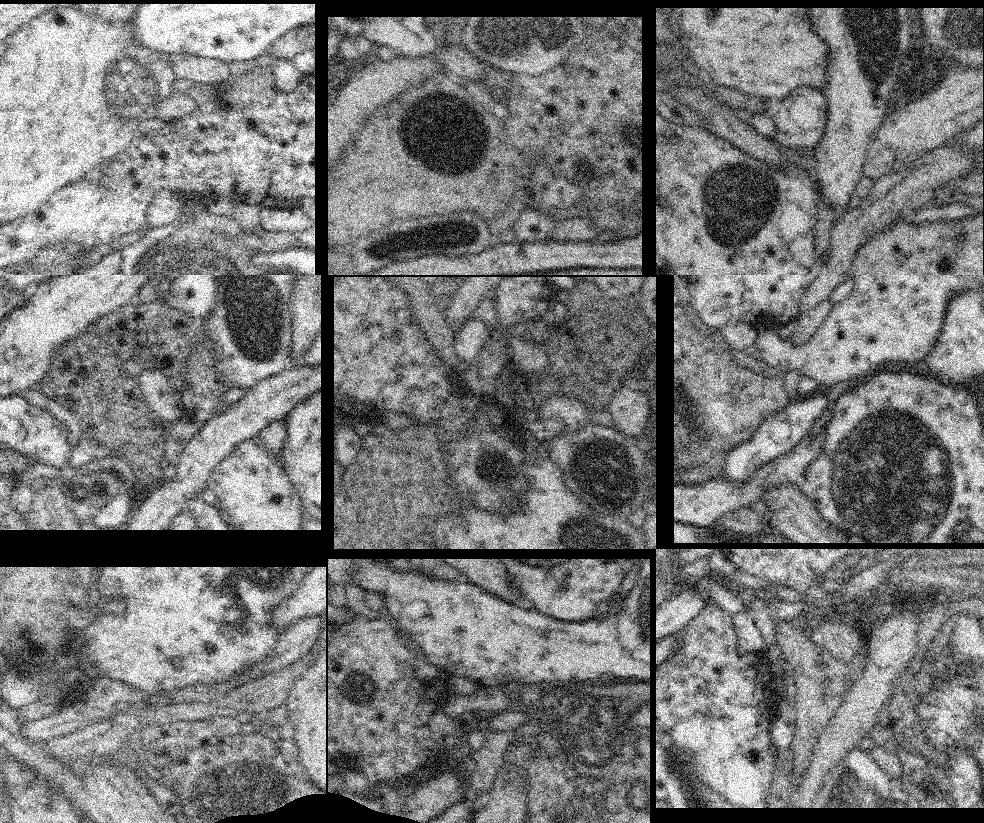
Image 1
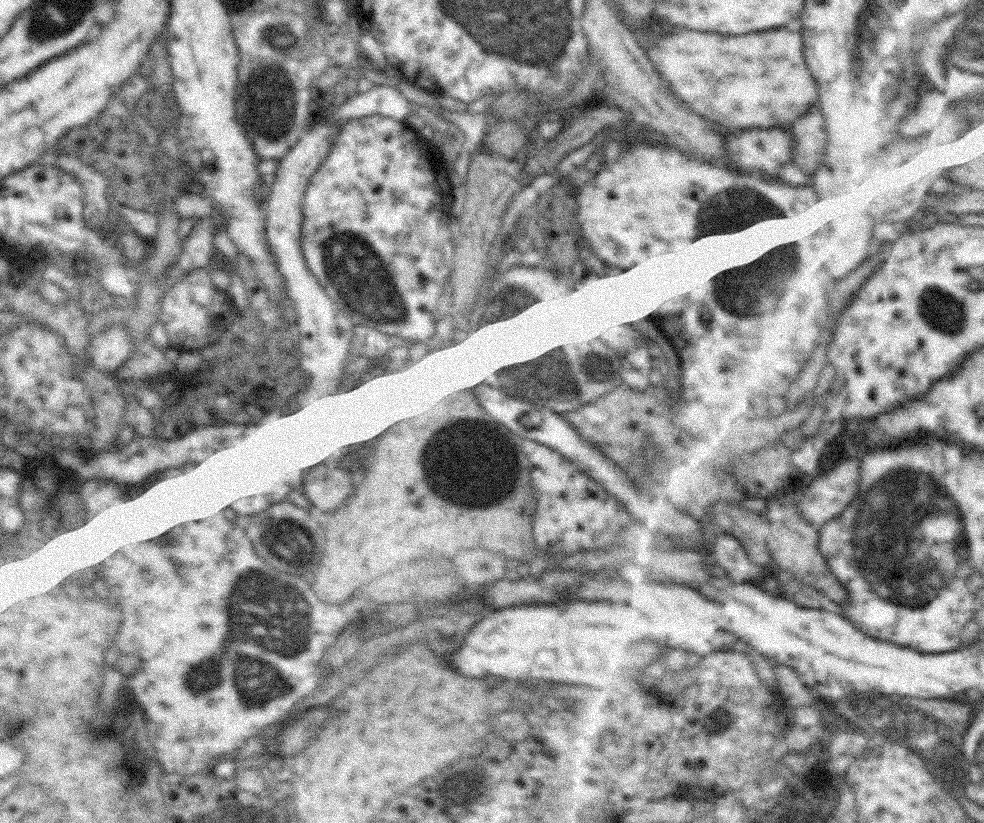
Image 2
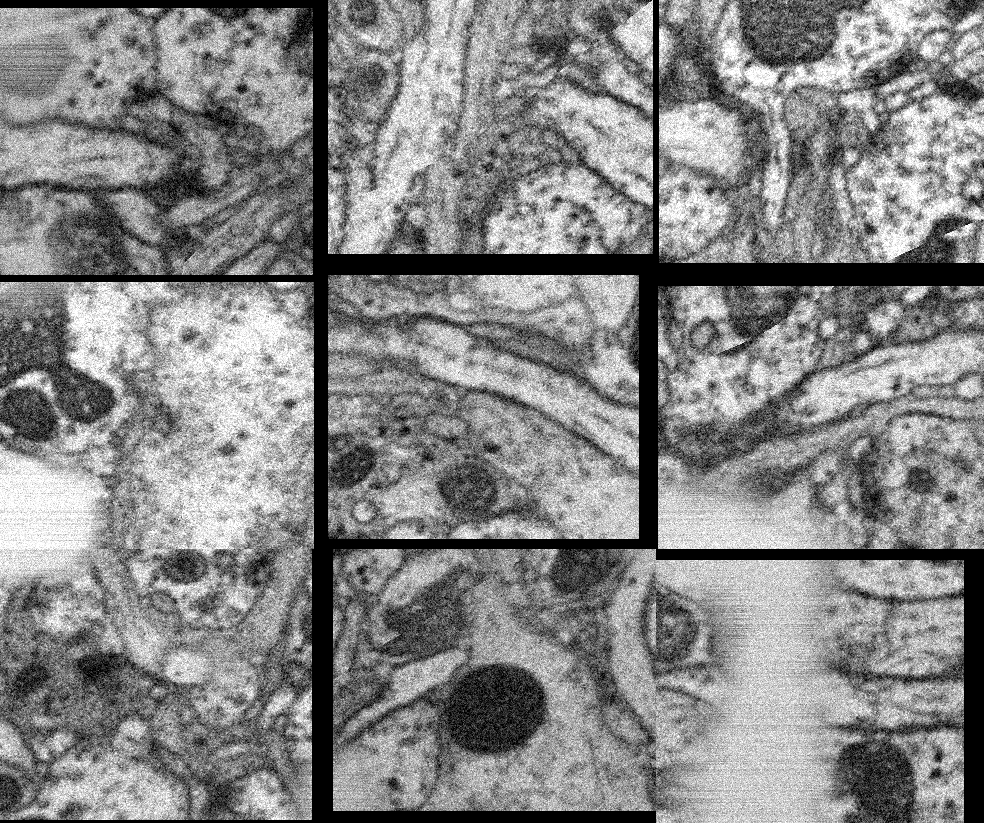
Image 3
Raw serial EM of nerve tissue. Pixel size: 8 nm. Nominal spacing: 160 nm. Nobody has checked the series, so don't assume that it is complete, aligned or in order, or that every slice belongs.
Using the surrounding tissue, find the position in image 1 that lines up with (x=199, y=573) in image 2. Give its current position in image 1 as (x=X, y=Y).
(x=520, y=503)

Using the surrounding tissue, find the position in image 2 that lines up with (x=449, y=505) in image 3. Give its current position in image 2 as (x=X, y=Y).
(x=490, y=803)

